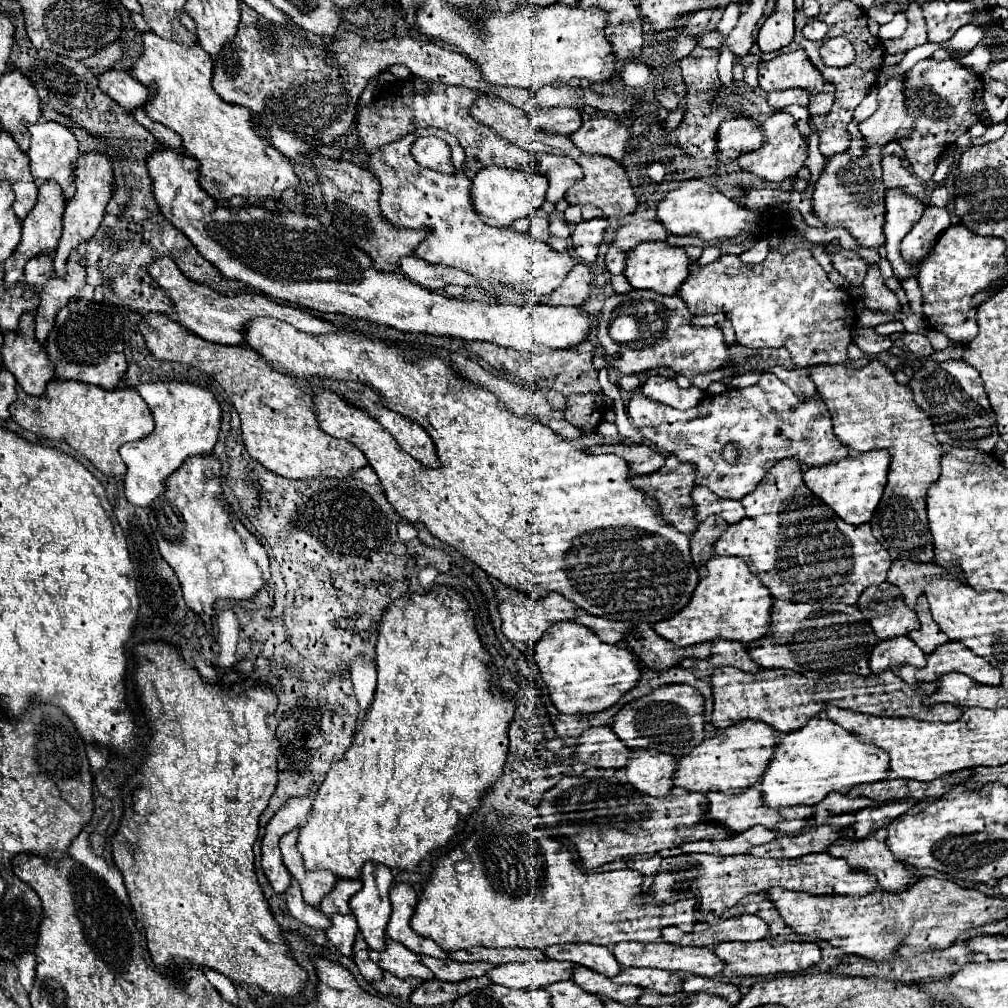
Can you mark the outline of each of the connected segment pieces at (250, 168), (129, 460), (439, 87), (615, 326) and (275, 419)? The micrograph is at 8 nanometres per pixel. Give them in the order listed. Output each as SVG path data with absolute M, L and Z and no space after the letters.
M143 32L141 36L143 36L143 54L133 64L131 74L145 86L155 86L153 96L145 104L145 112L151 120L169 126L171 130L175 130L181 136L185 150L193 158L197 158L201 164L199 184L203 190L209 192L209 196L225 198L225 200L233 198L233 196L243 196L251 204L259 206L265 196L279 198L285 188L297 188L299 178L295 176L291 162L283 154L275 152L275 148L267 140L263 140L255 134L255 130L251 126L251 112L241 106L227 104L215 94L215 90L211 88L213 62L211 62L211 56L207 56L207 52L203 52L199 42L195 42L193 46L183 46L173 40L165 40L165 38L157 36L155 32Z
M185 382L139 384L137 392L153 412L155 430L137 442L127 442L121 446L121 458L127 464L123 486L125 498L131 504L147 508L167 490L165 480L179 470L187 458L213 452L221 426L221 408L211 392Z
M411 76L403 82L379 86L379 92L371 100L371 104L363 106L363 108L359 106L359 112L357 112L359 148L365 156L369 156L371 152L377 152L381 146L395 142L401 136L415 132L417 128L435 126L435 128L451 132L461 142L461 146L467 154L465 168L469 172L479 172L481 168L487 168L487 166L505 166L505 168L513 168L513 170L537 172L549 180L547 200L553 204L559 202L565 196L567 188L573 186L579 178L583 178L581 166L577 162L573 162L569 156L531 154L527 150L521 150L519 146L509 144L509 140L503 140L503 136L499 136L489 126L473 120L471 108L479 96L483 96L483 92L475 92L475 90L469 90L463 86L447 86L447 84L439 84L439 82L427 82L427 80L417 78L417 76Z
M631 290L613 294L603 302L595 336L609 366L621 374L639 374L663 366L671 368L675 374L693 378L729 362L721 330L697 328L691 324L693 318L695 316L687 312L679 296L663 296L653 290Z
M149 312L147 316L143 316L139 322L139 332L143 334L145 344L155 360L167 360L167 362L195 366L201 372L205 372L207 376L211 376L215 382L219 382L219 386L227 392L227 396L231 398L231 404L239 412L241 432L243 432L243 442L245 442L247 452L251 454L253 460L261 462L267 470L271 470L279 476L297 480L297 478L327 478L327 476L345 478L353 470L365 466L365 456L357 446L353 446L349 440L331 438L329 434L325 434L319 428L315 412L313 412L313 402L311 402L311 386L301 386L295 378L275 372L255 350L251 350L243 344L239 344L239 346L221 344L219 346L219 344L207 342L207 340L191 334L187 328L183 328L175 320L171 320L167 314L159 314L159 312L153 312L153 314Z

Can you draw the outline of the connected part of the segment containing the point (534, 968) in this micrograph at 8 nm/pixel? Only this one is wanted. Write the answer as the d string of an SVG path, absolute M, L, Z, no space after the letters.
M543 960L543 962L511 962L495 966L487 976L505 988L513 990L535 990L549 986L553 982L569 980L573 972L573 964L557 962L557 960Z

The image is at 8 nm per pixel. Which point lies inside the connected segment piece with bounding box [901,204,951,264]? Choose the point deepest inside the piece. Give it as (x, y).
(918, 242)

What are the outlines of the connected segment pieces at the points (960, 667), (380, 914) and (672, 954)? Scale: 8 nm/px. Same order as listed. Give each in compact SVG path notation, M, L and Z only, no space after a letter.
M957 640L945 642L931 656L927 656L925 668L911 668L909 664L903 664L897 670L897 674L909 684L933 682L949 672L963 672L979 684L993 684L993 686L1001 684L1001 672L991 668L983 658L975 656L969 648L965 648Z
M367 862L361 870L363 888L349 900L351 912L359 920L359 930L371 950L385 948L385 926L391 914L389 892L393 886L393 872L383 864Z
M657 940L651 944L643 944L643 942L619 942L613 948L613 954L617 958L617 962L625 968L631 966L643 966L643 968L663 968L663 970L683 970L689 974L697 974L697 976L707 976L707 978L715 978L723 972L723 960L719 960L715 956L713 950L701 946L679 946Z

